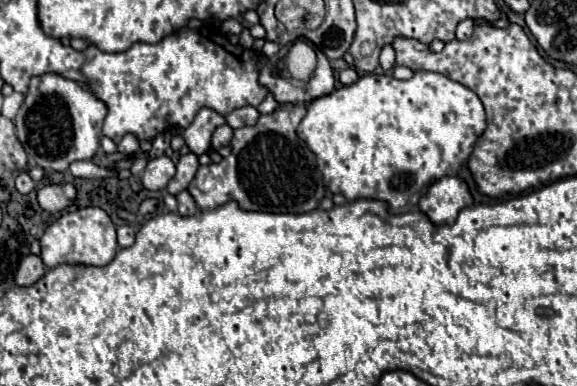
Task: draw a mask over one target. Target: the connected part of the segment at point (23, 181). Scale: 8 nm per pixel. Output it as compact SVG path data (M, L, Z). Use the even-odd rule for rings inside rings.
M22 171L22 173L16 175L16 189L26 195L26 193L30 193L32 189L36 189L36 183L30 179L30 175L28 175L26 171Z

